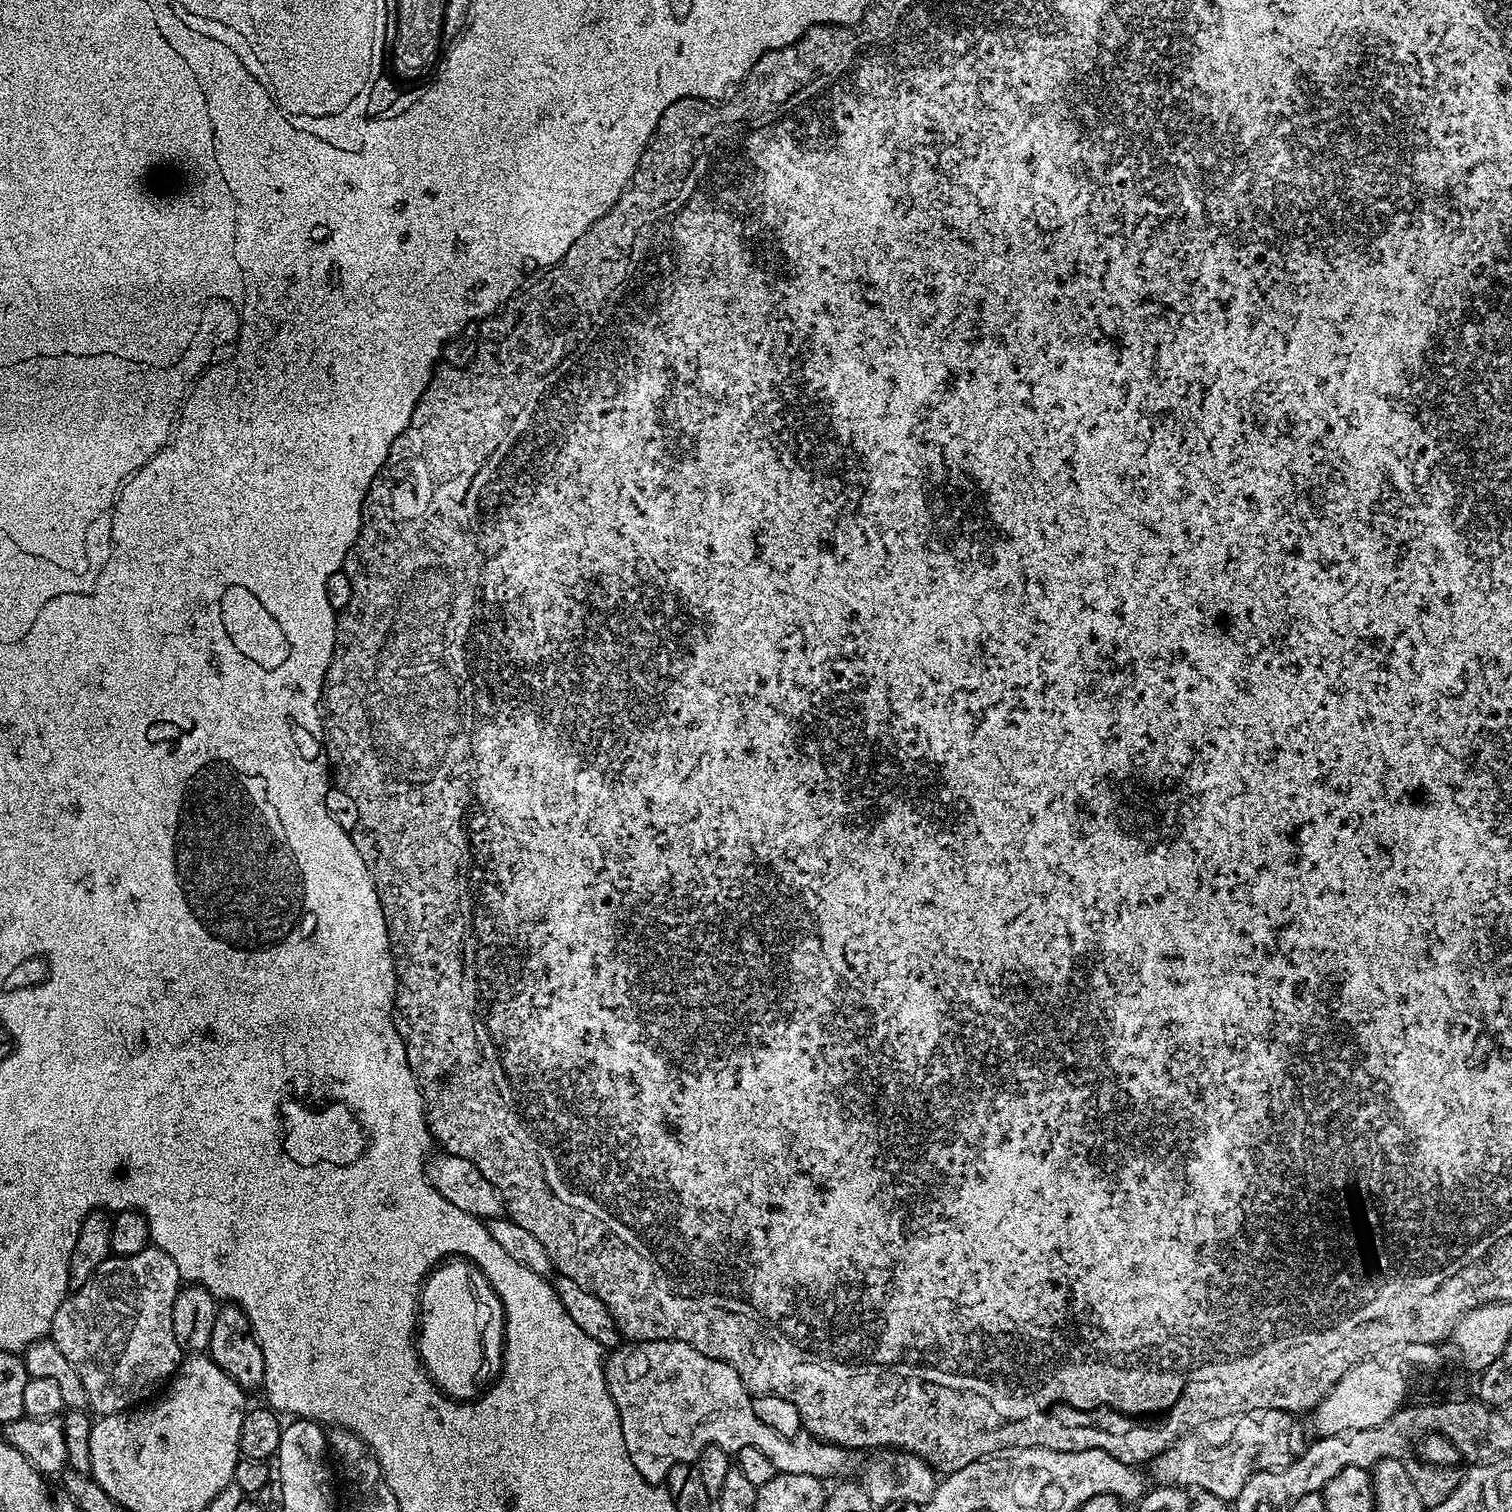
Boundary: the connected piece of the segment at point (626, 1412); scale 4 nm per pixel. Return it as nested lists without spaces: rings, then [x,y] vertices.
[[[638,1340],[621,1343],[619,1348],[611,1349],[604,1362],[604,1377],[610,1390],[610,1398],[614,1398],[614,1406],[618,1406],[618,1418],[622,1422],[622,1438],[626,1442],[626,1454],[630,1454],[630,1462],[634,1462],[634,1470],[647,1484],[663,1485],[667,1481],[670,1470],[679,1464],[691,1464],[713,1444],[720,1446],[729,1454],[741,1452],[746,1446],[754,1446],[774,1462],[777,1472],[786,1474],[810,1474],[821,1478],[836,1476],[844,1472],[852,1464],[853,1453],[841,1448],[839,1444],[830,1444],[819,1440],[817,1436],[801,1434],[799,1436],[783,1436],[770,1426],[758,1422],[754,1415],[752,1396],[748,1387],[742,1382],[738,1370],[732,1364],[710,1358],[694,1346],[681,1340]]]

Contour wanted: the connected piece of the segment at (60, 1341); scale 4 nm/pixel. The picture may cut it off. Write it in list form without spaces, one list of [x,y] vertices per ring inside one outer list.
[[[149,1246],[138,1254],[109,1256],[81,1288],[69,1291],[64,1297],[50,1322],[50,1338],[82,1378],[82,1386],[86,1386],[88,1395],[88,1408],[93,1413],[116,1416],[143,1405],[175,1376],[182,1353],[174,1338],[174,1298],[181,1287],[174,1258],[161,1248]]]

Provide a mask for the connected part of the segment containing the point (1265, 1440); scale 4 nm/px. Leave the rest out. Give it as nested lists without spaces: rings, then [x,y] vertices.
[[[1259,1408],[1208,1419],[1189,1429],[1151,1461],[1153,1481],[1157,1485],[1194,1486],[1193,1489],[1234,1502],[1257,1474],[1282,1469],[1292,1462],[1298,1438],[1294,1420],[1293,1413],[1281,1408]]]

